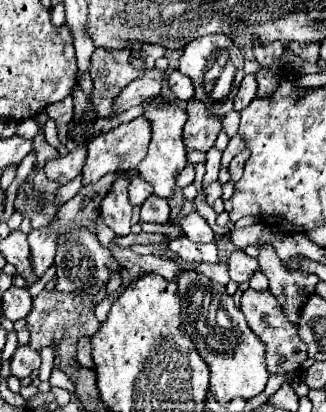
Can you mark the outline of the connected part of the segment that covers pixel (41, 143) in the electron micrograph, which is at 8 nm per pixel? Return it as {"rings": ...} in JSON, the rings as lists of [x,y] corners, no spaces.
{"rings":[[[40,132],[36,138],[36,160],[34,160],[34,170],[42,170],[44,168],[44,164],[52,158],[56,158],[56,156],[60,156],[58,154],[58,150],[56,148],[52,148],[46,140],[44,140],[44,132]]]}

